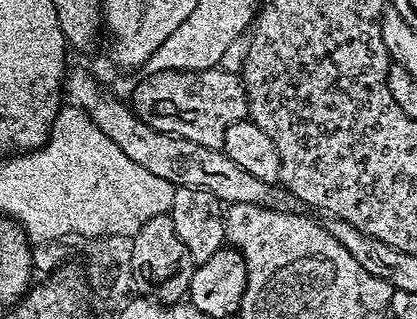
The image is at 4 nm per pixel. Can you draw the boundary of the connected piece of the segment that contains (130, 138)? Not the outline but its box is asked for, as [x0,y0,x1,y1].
[63,69,299,213]

